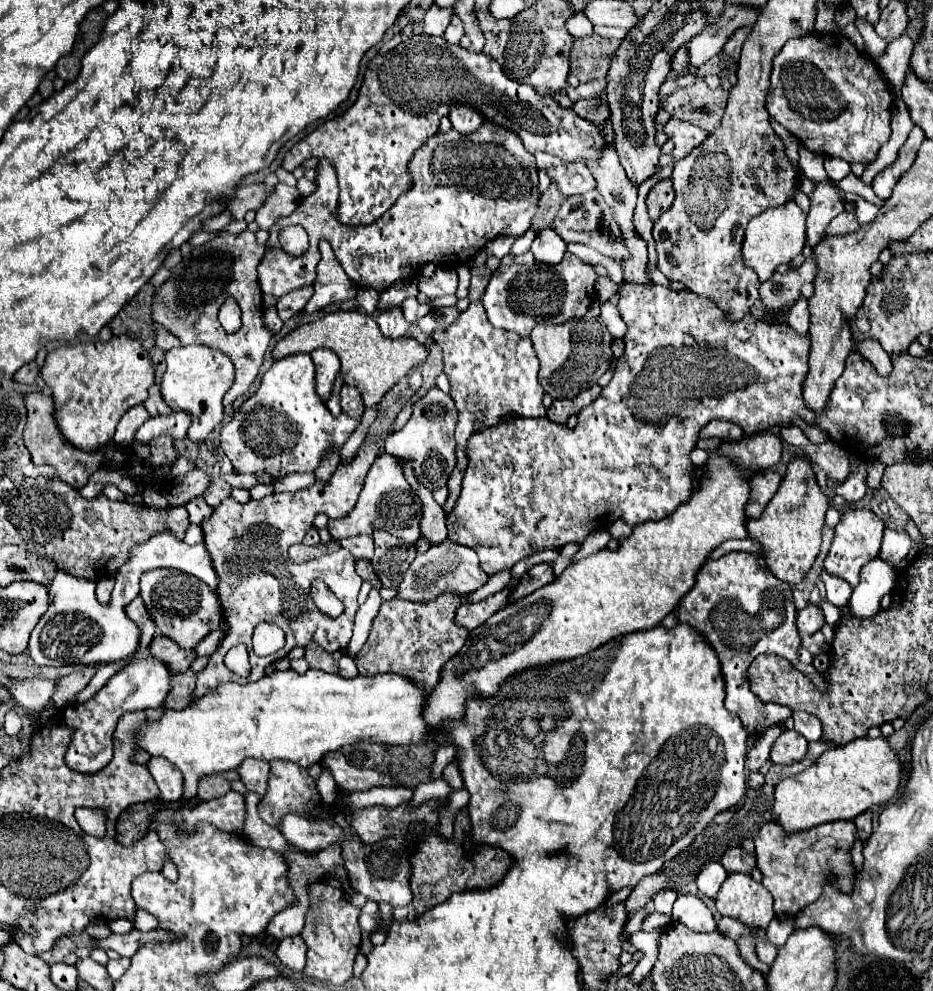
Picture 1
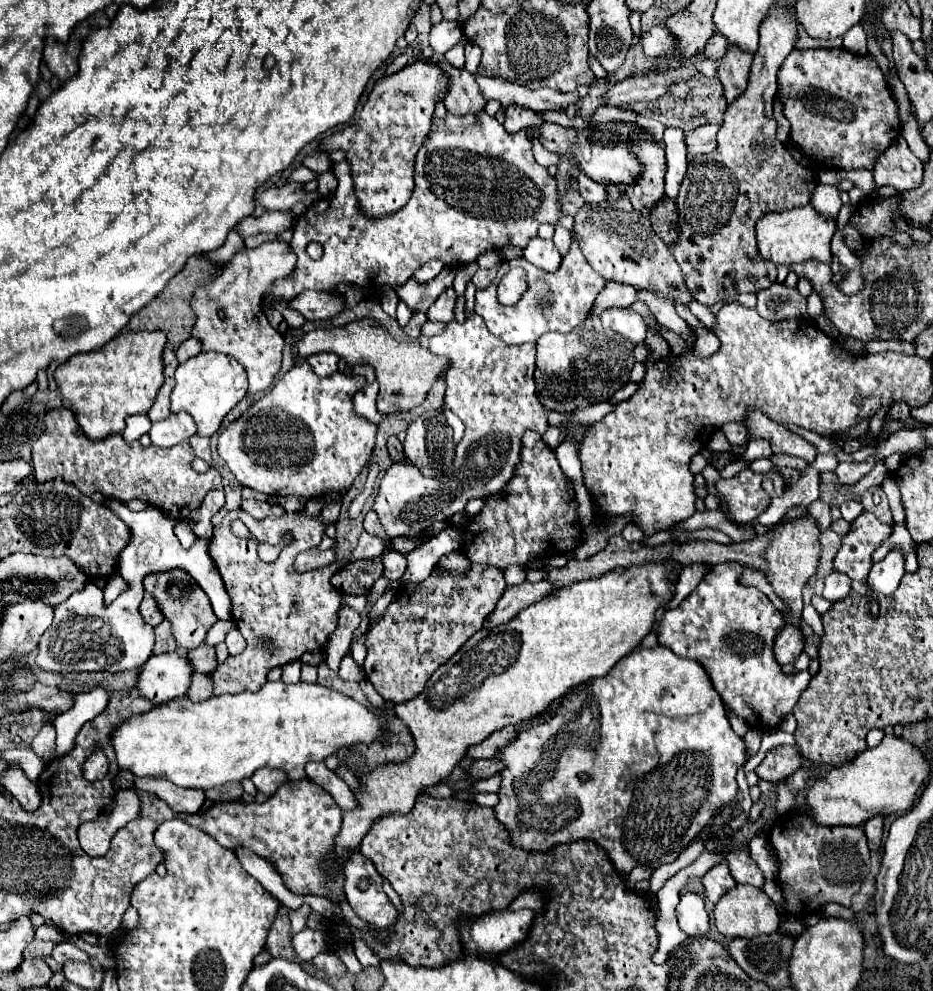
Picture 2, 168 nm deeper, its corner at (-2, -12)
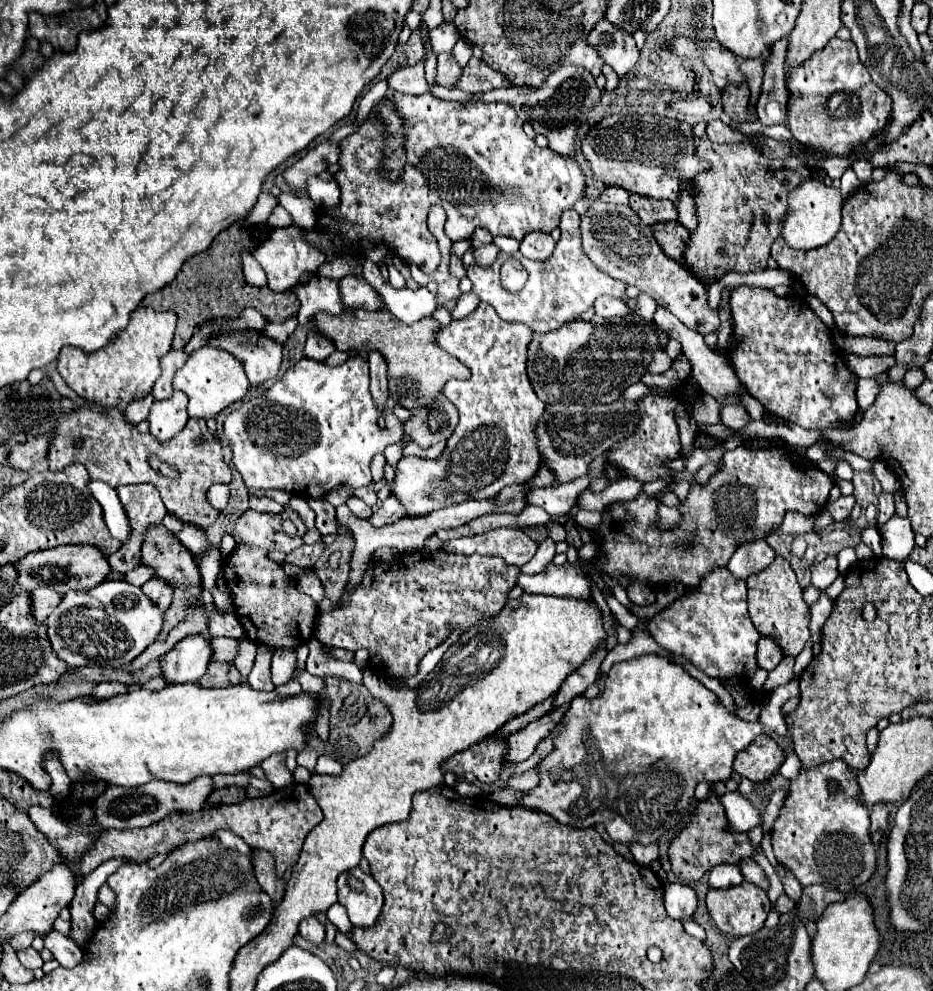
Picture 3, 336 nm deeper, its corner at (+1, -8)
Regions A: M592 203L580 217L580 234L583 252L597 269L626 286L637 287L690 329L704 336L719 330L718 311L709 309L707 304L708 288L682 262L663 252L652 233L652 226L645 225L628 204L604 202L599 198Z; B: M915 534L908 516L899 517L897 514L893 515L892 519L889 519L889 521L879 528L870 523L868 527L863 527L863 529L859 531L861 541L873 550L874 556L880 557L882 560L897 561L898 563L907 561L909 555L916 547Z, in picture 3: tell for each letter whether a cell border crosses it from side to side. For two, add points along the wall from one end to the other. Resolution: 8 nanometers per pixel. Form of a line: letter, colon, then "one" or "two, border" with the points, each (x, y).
A: one
B: two, border (878, 528), (881, 546), (880, 556)

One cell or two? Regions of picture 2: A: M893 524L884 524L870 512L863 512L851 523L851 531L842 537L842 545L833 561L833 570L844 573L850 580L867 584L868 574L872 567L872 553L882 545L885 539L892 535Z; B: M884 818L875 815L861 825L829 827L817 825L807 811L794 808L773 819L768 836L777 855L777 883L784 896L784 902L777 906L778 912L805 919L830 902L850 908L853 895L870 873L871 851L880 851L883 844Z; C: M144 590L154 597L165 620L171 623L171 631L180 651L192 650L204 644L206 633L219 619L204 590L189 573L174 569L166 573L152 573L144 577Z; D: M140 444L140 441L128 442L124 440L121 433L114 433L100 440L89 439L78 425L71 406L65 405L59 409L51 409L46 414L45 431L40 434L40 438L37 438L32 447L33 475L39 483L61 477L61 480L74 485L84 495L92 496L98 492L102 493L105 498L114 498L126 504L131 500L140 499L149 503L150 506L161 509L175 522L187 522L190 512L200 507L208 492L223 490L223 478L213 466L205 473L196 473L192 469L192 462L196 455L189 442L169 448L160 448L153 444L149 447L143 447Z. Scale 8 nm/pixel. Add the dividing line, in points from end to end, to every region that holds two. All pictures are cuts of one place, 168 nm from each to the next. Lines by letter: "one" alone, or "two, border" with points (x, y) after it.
A: one
B: two, border (864, 824), (863, 829), (870, 851)
C: one
D: one

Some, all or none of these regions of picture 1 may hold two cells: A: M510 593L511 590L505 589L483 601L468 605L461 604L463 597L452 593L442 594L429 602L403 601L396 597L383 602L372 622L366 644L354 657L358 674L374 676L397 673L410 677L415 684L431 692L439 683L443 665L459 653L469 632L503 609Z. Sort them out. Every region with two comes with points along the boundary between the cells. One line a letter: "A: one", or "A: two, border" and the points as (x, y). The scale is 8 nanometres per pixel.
A: two, border (461, 605), (455, 610), (453, 620), (458, 625), (463, 626), (468, 632)

